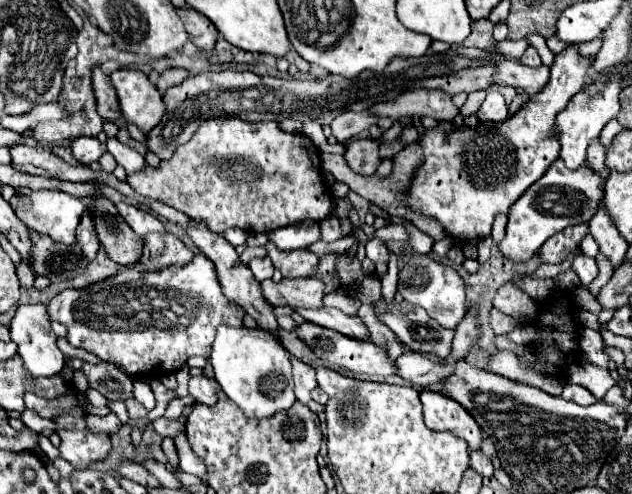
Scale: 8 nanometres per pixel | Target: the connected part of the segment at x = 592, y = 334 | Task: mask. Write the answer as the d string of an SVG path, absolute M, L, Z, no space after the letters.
M584 327L580 331L580 349L584 353L584 357L600 367L608 367L608 361L610 357L606 353L602 353L602 337L600 337L600 331L594 331L594 329L588 329Z

